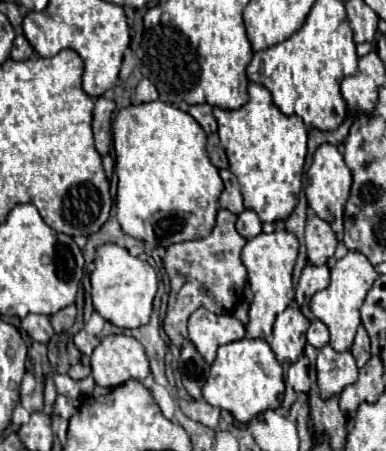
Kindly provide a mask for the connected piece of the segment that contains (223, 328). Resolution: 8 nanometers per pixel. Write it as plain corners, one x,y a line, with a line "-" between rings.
197,308
189,318
189,340
209,364
215,360
215,352
221,344
241,340
243,336
245,326
231,314
217,316
205,308

